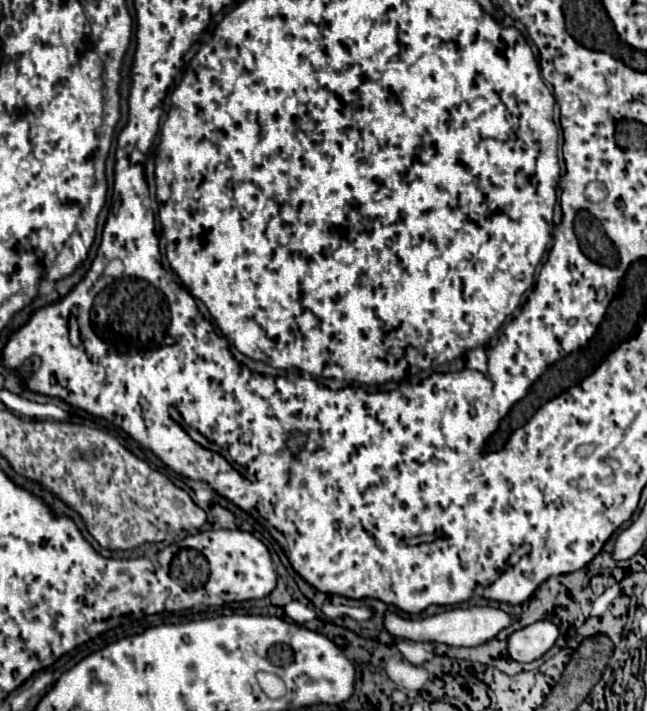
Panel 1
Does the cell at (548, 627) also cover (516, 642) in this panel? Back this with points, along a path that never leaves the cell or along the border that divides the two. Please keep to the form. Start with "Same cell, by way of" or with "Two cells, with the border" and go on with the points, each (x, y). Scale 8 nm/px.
Same cell, by way of (532, 638)

